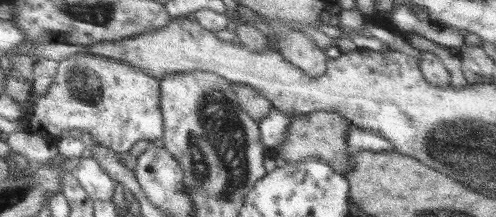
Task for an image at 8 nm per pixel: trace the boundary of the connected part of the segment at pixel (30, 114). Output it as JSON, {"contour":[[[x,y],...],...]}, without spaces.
{"contour":[[[85,52],[59,61],[54,82],[43,95],[34,94],[33,103],[23,117],[27,120],[28,134],[32,139],[40,139],[55,146],[63,130],[77,128],[88,132],[96,144],[103,144],[119,154],[129,151],[138,140],[154,141],[163,136],[164,122],[160,96],[159,80],[143,73],[141,69],[111,57]]]}

